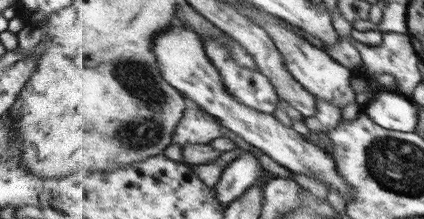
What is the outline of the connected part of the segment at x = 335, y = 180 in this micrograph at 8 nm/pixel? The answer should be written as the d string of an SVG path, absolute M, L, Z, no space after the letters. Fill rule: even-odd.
M175 21L170 29L154 36L153 52L157 55L165 80L178 88L185 97L219 118L223 126L265 152L285 169L293 173L312 175L312 178L320 178L329 191L338 191L346 202L352 202L353 188L351 183L338 172L338 164L334 156L319 145L306 140L297 130L281 124L273 114L259 112L246 104L241 104L226 89L221 73L205 52L202 40L201 35L193 29L186 30L181 21Z

